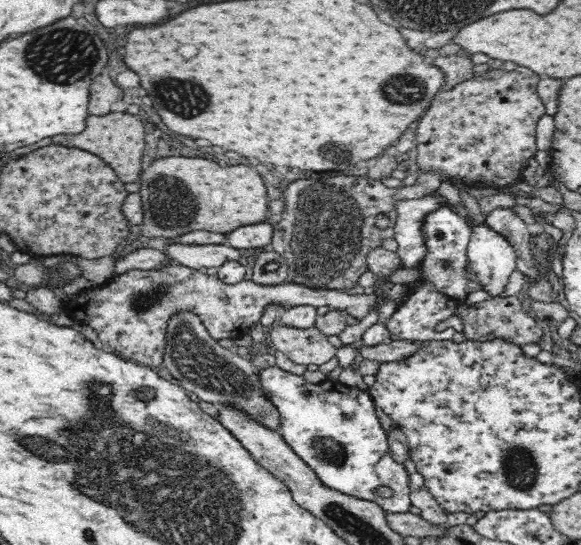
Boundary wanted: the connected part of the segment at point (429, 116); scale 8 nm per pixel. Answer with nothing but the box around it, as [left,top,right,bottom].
[415,66,547,186]

